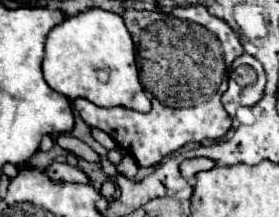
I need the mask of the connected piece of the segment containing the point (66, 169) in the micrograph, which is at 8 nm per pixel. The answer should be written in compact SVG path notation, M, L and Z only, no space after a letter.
M52 162L52 164L46 166L46 170L50 170L50 178L58 178L58 182L82 182L82 184L90 184L90 178L82 170L70 166L70 164Z

